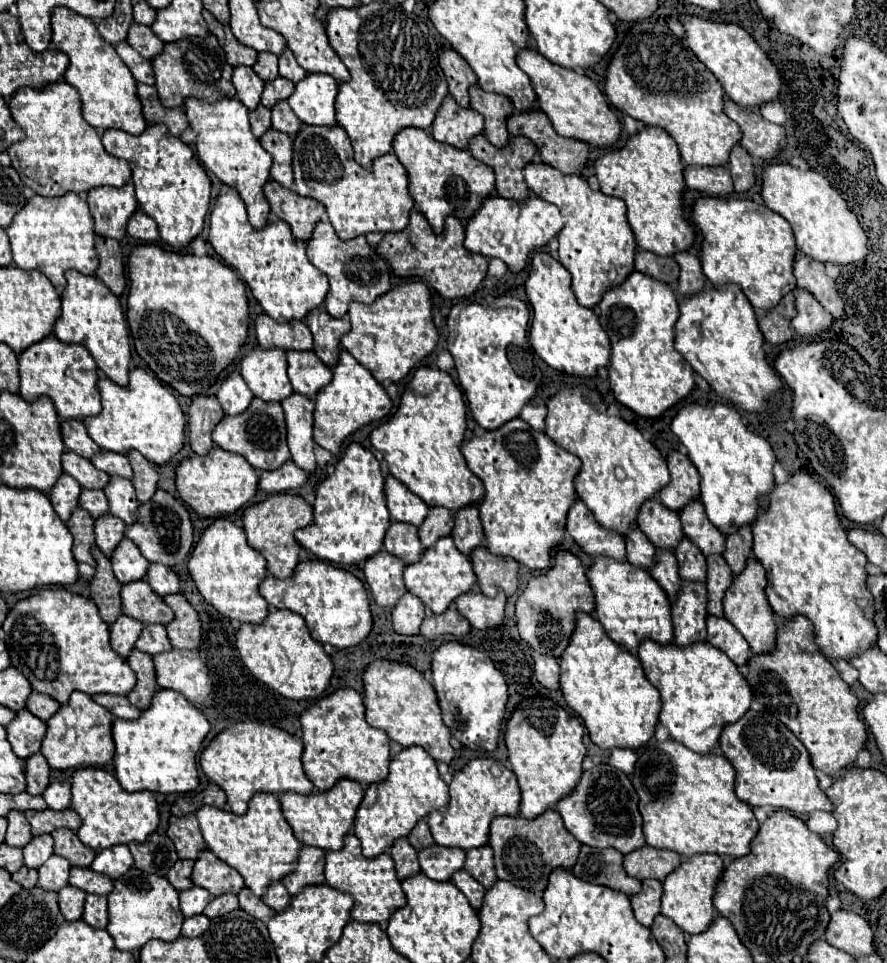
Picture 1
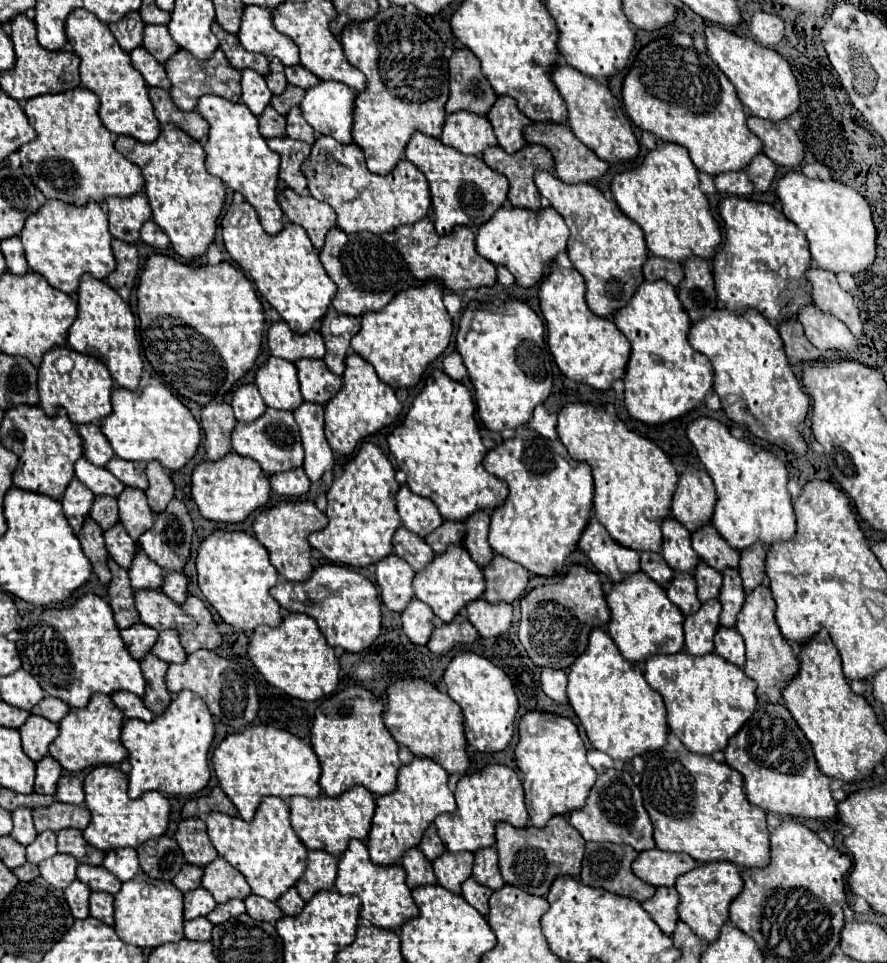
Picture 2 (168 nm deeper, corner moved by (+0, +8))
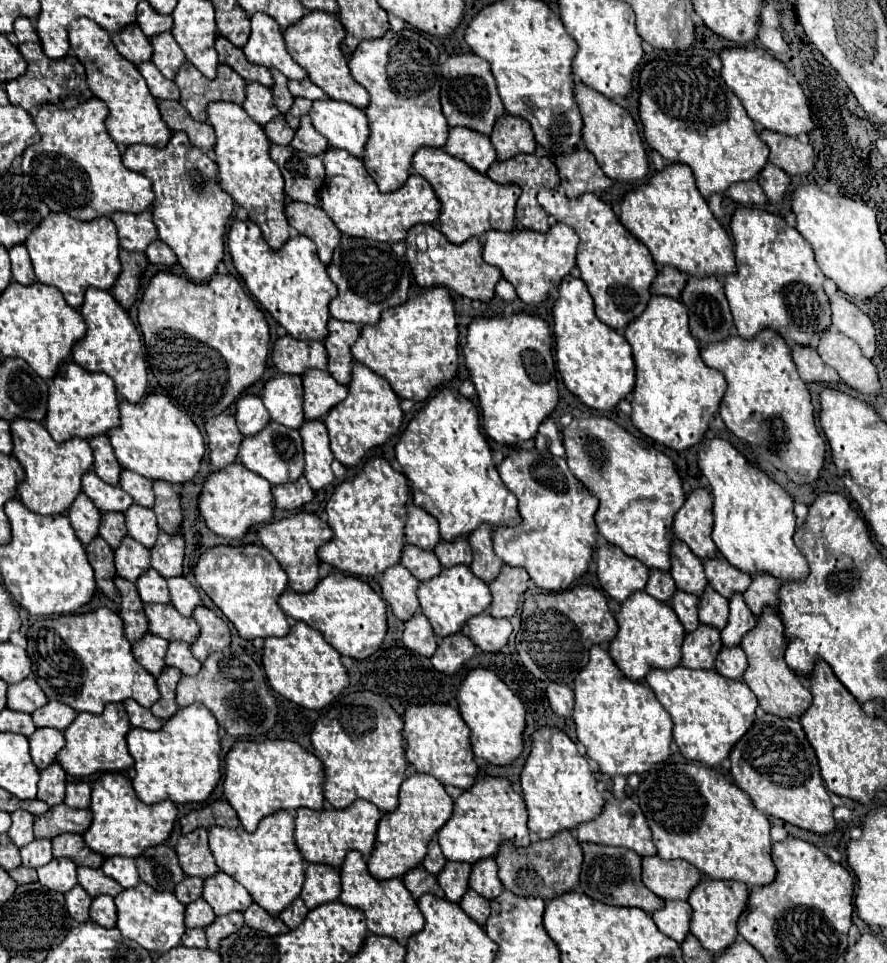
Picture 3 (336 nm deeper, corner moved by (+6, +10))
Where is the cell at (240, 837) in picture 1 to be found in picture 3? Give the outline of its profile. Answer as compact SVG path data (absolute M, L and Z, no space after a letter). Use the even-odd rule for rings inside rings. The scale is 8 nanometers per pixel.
M275 811L263 817L253 833L243 827L209 827L209 847L217 867L241 883L251 893L253 901L271 915L279 915L301 893L305 859L293 841L293 827L291 811Z

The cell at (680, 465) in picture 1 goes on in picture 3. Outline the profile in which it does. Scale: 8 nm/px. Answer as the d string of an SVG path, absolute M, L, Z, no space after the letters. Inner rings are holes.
M693 489L687 493L683 507L675 513L673 521L673 533L677 539L685 541L693 553L703 557L713 557L717 553L717 547L711 539L713 529L713 515L711 515L713 499L707 489Z

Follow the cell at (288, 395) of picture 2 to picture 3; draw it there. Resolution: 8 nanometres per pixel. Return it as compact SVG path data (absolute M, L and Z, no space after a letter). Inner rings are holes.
M275 375L263 385L263 405L273 421L299 429L303 423L303 387L299 375Z

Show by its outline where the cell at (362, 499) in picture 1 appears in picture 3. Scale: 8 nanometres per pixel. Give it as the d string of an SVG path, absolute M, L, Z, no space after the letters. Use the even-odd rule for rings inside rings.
M371 457L363 469L351 479L335 487L327 501L325 513L333 537L319 547L317 555L331 567L357 577L373 577L387 567L399 563L401 547L405 543L403 507L409 501L409 483L403 473L391 469L383 457Z

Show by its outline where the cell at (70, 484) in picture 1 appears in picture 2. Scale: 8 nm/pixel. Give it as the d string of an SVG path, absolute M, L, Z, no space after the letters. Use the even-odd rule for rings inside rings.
M73 479L61 499L61 505L75 533L81 531L85 519L89 517L93 501L95 501L95 495L91 493L91 489L87 489L79 479Z

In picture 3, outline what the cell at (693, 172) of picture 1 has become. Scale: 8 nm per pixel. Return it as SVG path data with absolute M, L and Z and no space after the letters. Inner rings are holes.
M755 179L753 181L741 181L741 183L731 185L725 191L725 195L731 197L733 201L737 201L737 203L757 203L757 205L767 203L765 193L761 191L761 187L759 187L759 183Z

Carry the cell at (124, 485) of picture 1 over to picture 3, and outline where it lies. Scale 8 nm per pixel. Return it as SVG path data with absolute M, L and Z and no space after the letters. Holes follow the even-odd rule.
M133 503L123 515L125 515L127 533L129 533L135 541L139 541L141 545L145 545L147 549L153 547L155 537L157 537L157 531L159 531L157 519L155 519L153 511Z

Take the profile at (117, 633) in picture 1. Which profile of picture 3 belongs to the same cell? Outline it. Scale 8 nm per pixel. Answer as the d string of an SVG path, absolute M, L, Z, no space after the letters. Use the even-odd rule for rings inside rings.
M145 633L139 641L131 643L133 647L133 657L137 659L137 663L141 663L151 675L157 675L157 671L161 671L161 667L165 667L163 657L165 657L165 647L167 641L153 635L153 633Z

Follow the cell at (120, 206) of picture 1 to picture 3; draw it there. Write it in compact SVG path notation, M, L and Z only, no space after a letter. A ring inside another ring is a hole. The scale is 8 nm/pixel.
M145 209L141 213L121 213L115 211L111 215L111 221L117 227L119 243L127 251L145 251L145 247L157 239L157 227L151 219L151 209Z

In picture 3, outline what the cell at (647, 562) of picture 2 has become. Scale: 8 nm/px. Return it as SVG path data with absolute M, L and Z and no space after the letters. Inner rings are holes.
M651 569L645 591L647 591L649 595L653 595L655 599L659 599L659 601L669 601L669 595L673 595L673 591L675 591L673 577L671 577L667 571Z

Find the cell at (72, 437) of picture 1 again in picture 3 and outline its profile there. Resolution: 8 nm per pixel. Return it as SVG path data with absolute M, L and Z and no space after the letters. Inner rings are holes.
M97 435L97 437L89 437L87 439L89 447L93 449L93 471L107 483L117 485L119 483L119 473L121 473L121 465L117 463L115 455L113 455L113 447L107 439L107 435Z

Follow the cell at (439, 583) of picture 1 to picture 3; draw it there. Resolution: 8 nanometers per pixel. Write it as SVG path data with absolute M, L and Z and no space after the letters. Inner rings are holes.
M469 565L445 567L437 577L421 581L419 589L417 589L417 597L421 603L421 613L429 619L431 627L435 629L435 633L439 637L453 635L453 633L461 631L469 617L483 613L491 603L487 583L481 581L479 577L475 577Z

